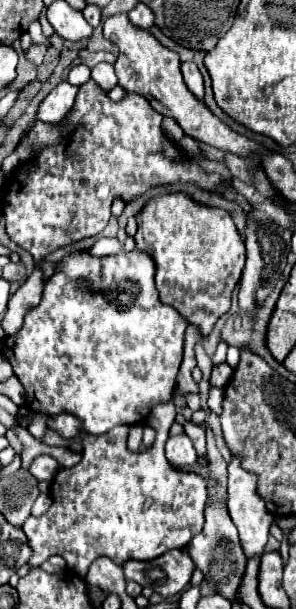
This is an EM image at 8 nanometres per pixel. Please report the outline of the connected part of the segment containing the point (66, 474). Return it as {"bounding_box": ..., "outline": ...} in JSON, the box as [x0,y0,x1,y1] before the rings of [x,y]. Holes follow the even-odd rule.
{"bounding_box":[22,401,206,577],"outline":[[[172,401],[156,405],[149,415],[156,431],[154,445],[144,451],[128,451],[126,425],[94,437],[78,431],[78,419],[70,415],[48,417],[48,427],[62,437],[82,437],[82,461],[74,467],[60,467],[50,483],[52,507],[42,517],[30,517],[22,529],[32,545],[30,567],[40,567],[50,555],[66,559],[80,577],[88,573],[96,557],[110,557],[116,565],[130,559],[156,559],[170,549],[184,549],[204,525],[206,481],[198,473],[174,471],[165,457],[165,443],[176,417]],[[74,543],[74,547],[72,547]]]}

